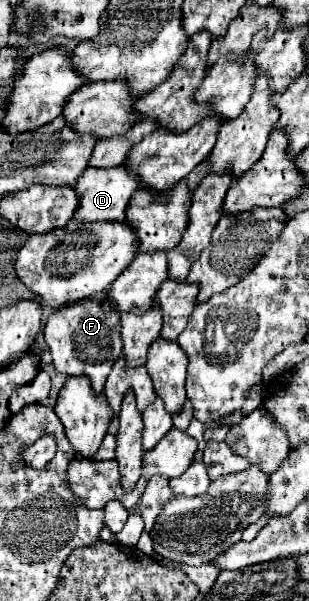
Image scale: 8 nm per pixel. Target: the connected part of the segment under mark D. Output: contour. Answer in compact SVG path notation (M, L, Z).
M118 165L112 169L88 167L80 175L80 181L74 187L74 191L80 197L80 207L74 213L74 217L80 221L124 221L126 207L132 199L132 193L138 187L140 187L140 179L136 179L136 175L124 165Z

